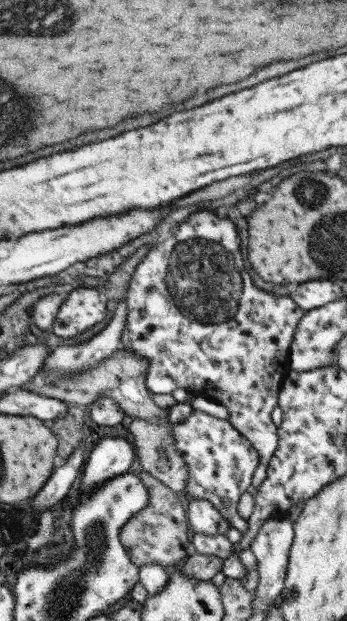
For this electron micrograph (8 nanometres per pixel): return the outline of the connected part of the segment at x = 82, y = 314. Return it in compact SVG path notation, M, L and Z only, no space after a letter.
M74 288L60 303L51 324L51 332L63 339L82 334L104 318L106 298L101 290Z

